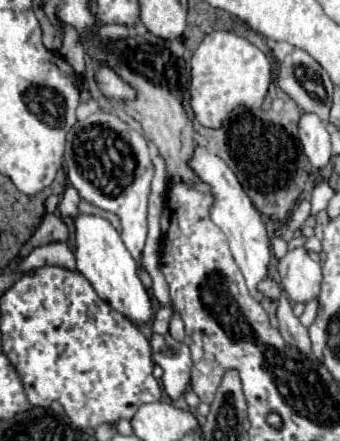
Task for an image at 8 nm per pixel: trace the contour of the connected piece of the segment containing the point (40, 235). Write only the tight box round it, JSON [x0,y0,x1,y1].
[19,213,69,257]

